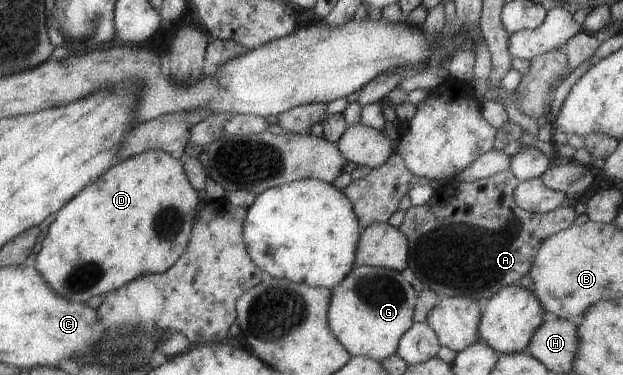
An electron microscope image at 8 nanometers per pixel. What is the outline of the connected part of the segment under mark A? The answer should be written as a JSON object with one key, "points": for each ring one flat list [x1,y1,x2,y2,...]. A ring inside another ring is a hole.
{"points":[[511,170,473,182,448,182,438,186,434,196,422,204,412,206,405,212,404,222,399,230,410,242,408,268,422,280,426,290,434,290,439,296,469,297,486,302,502,288,517,285,531,272,534,258,542,244,550,236,574,225,574,208,559,207,546,213,530,213,523,210,515,200,515,190,520,181]]}

